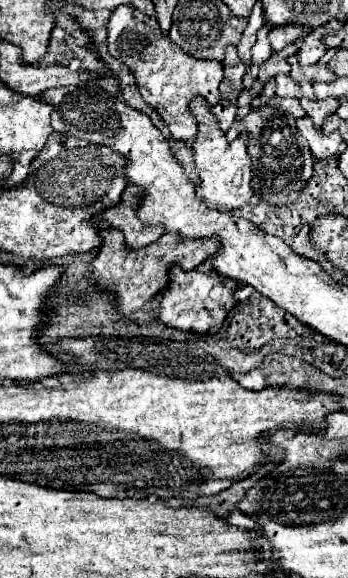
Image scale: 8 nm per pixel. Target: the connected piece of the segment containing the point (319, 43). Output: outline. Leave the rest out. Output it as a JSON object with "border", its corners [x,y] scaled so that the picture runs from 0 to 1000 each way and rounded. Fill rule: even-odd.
{"border":[[[937,42],[874,59],[862,66],[862,90],[856,90],[856,100],[862,100],[862,111],[879,114],[879,111],[908,111],[937,90],[943,90],[943,80],[931,73],[931,62],[943,59],[937,52]]]}

